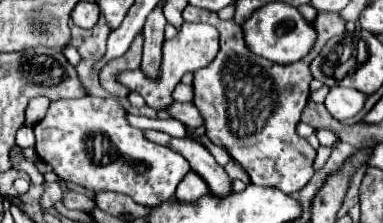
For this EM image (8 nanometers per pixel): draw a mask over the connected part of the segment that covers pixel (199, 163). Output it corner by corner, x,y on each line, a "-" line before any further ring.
144,131
144,135
150,139
150,141
156,141
158,145
164,145
164,147
170,147
172,151
184,155
190,163
190,169
194,173
198,173
206,185
208,185
208,193
210,195
230,195
234,189
232,189
232,179
228,177
228,173
224,171
224,167
220,167
212,153
198,141
190,139
190,137
182,137
182,139
176,139
176,137
170,137
170,135
164,135
160,131

